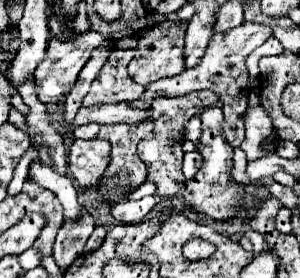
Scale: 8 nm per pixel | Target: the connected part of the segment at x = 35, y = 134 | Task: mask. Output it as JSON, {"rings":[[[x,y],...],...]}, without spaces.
{"rings":[[[32,76],[26,80],[26,84],[20,86],[20,96],[22,100],[30,106],[30,114],[26,116],[28,128],[32,142],[40,150],[40,162],[52,166],[60,174],[66,174],[66,146],[62,142],[62,136],[54,124],[48,122],[46,116],[46,106],[36,98],[34,86],[32,86]]]}

